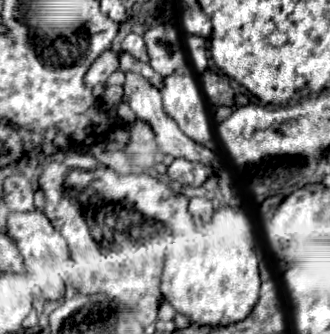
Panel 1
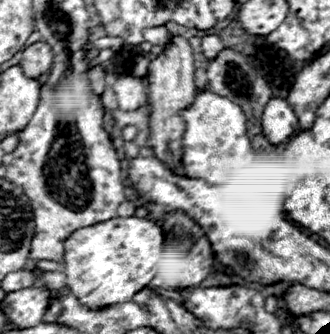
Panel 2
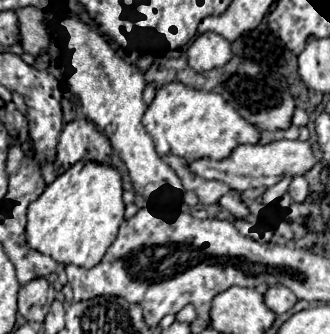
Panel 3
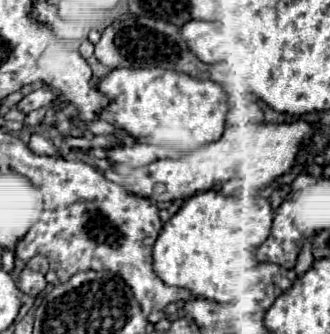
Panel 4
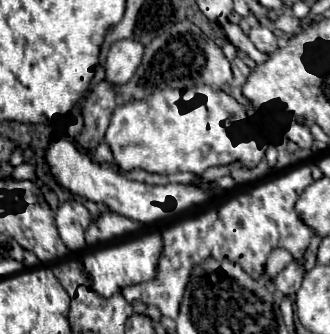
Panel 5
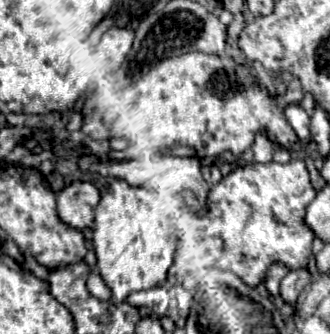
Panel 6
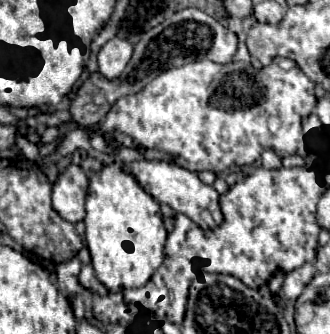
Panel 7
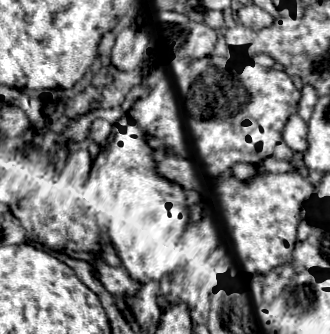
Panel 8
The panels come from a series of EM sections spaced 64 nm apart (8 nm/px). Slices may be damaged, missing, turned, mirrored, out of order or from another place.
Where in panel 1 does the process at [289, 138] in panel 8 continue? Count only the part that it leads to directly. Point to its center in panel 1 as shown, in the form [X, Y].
[106, 63]

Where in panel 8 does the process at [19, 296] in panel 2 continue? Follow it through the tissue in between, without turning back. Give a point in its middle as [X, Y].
[174, 333]

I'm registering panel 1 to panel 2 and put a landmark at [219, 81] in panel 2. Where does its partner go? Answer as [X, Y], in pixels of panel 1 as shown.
[159, 62]

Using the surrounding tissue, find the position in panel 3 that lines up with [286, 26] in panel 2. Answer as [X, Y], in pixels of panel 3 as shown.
[306, 41]

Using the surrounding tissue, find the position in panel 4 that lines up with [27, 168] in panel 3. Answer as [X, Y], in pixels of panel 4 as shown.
[275, 274]

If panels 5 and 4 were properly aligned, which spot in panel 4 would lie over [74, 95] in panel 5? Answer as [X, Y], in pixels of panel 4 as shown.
[257, 91]

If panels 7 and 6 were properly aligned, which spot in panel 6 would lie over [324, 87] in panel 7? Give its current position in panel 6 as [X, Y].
[318, 85]

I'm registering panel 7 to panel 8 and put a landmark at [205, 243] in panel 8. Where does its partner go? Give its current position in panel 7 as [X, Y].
[183, 255]

